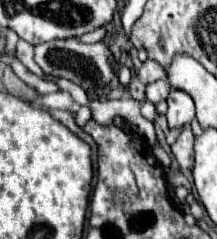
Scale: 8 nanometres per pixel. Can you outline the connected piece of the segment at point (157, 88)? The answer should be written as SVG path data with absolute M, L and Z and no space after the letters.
M157 80L157 82L153 82L153 84L147 86L147 100L153 102L153 104L159 104L161 100L167 98L169 90L171 88L169 88L169 84L165 80Z

